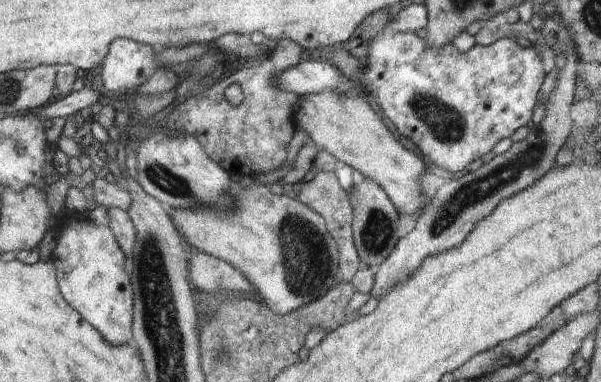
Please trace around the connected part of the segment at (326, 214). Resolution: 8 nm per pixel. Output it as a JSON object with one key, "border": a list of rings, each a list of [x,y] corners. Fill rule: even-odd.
{"border":[[[320,171],[311,181],[298,187],[297,191],[298,199],[323,217],[326,222],[325,227],[334,236],[340,261],[338,270],[341,272],[342,281],[349,284],[355,272],[362,265],[362,261],[354,246],[352,207],[347,193],[341,188],[334,171]]]}

